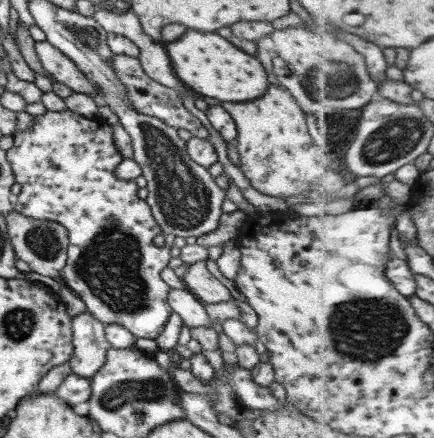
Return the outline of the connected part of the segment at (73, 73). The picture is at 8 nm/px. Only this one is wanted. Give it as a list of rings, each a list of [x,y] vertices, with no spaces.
[[[46,40],[35,41],[33,47],[44,71],[53,82],[62,83],[73,92],[93,98],[101,95],[101,91],[96,90],[95,85],[75,66],[75,63]]]

